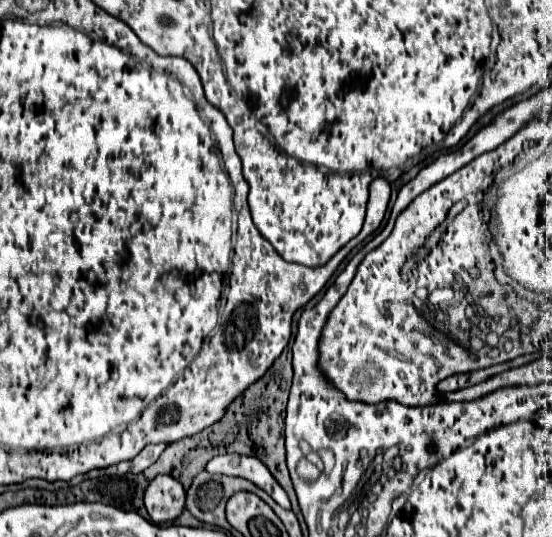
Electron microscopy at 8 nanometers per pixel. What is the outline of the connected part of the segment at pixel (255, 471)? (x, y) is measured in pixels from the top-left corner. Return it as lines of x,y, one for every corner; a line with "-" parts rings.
223,454
223,456
215,456
207,464
205,470
211,472
211,474
227,474
227,476
247,478
249,482
253,482
255,486
265,490
279,506
291,510
291,502
289,502
285,490
273,478
269,468
259,458
255,458
255,456
247,456
247,454

